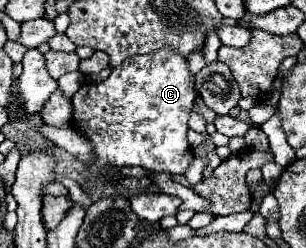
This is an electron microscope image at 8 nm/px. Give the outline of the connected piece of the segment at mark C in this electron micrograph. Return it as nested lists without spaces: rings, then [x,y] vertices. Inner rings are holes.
[[[171,46],[127,58],[107,80],[83,84],[73,96],[73,120],[91,140],[97,154],[97,176],[115,178],[107,166],[141,166],[151,172],[185,174],[193,160],[187,142],[187,120],[195,102],[187,58]]]

